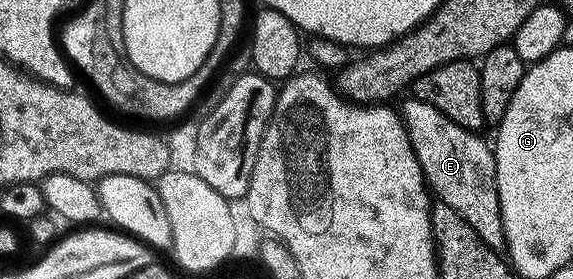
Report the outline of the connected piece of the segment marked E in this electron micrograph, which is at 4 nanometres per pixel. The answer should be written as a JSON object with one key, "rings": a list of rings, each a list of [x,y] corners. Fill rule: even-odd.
{"rings":[[[425,98],[406,99],[400,109],[400,118],[403,122],[403,128],[413,147],[414,157],[422,169],[423,177],[429,188],[435,193],[435,196],[441,204],[449,206],[461,215],[462,220],[469,223],[482,242],[484,242],[494,252],[501,252],[506,246],[506,236],[503,233],[502,213],[499,211],[498,195],[498,172],[494,151],[491,144],[480,137],[475,130],[466,129],[463,125],[457,124],[446,113],[440,112],[434,104],[428,103]]]}

